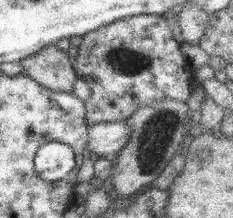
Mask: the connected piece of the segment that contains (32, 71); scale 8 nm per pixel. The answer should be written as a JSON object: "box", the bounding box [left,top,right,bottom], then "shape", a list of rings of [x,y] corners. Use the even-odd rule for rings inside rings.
{"box":[17,45,76,93],"shape":[[[55,45],[45,46],[35,52],[17,61],[21,66],[22,74],[34,80],[39,86],[53,91],[63,91],[71,93],[73,82],[75,82],[76,74],[72,69],[72,63],[69,62],[66,52],[61,52]]]}

